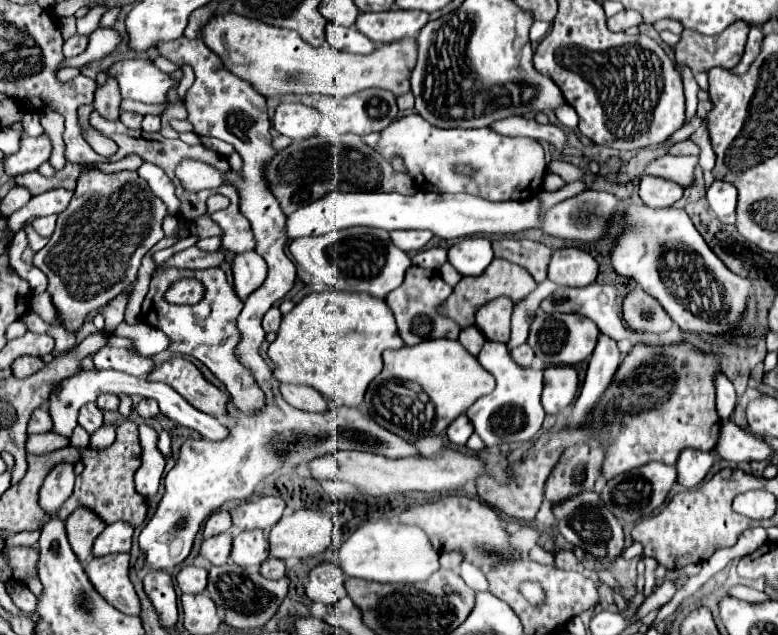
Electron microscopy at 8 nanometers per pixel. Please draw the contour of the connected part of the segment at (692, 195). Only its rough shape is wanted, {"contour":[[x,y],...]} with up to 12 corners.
{"contour":[[695,168],[693,184],[685,189],[682,199],[673,207],[705,197],[703,171]]}

